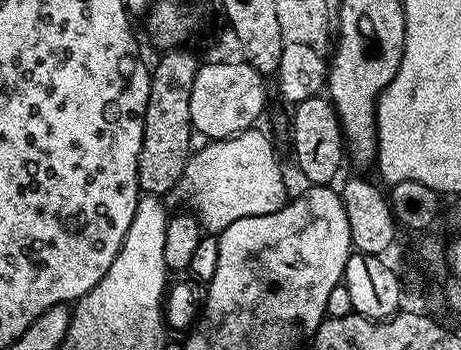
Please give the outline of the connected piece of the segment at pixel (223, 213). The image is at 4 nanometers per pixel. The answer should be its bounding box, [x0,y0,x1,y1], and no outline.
[176,128,286,234]

